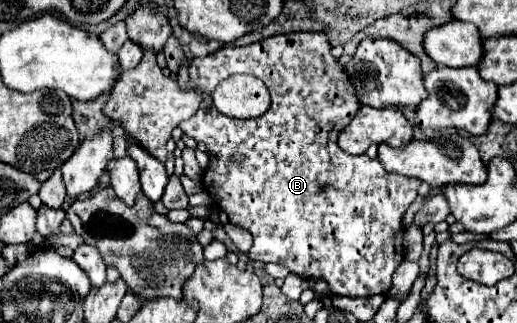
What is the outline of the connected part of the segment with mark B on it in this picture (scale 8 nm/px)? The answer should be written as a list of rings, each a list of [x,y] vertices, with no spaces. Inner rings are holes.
[[[293,32],[293,34],[283,34],[283,36],[271,36],[265,38],[261,42],[249,44],[249,46],[223,46],[219,50],[215,50],[213,54],[207,54],[203,58],[193,58],[189,64],[189,78],[191,82],[203,92],[203,94],[211,94],[215,90],[215,86],[229,78],[231,74],[255,74],[259,80],[265,82],[265,86],[271,92],[271,106],[269,110],[259,116],[259,118],[251,118],[251,120],[239,120],[239,118],[229,118],[223,116],[221,112],[217,112],[217,108],[213,106],[201,106],[189,120],[181,122],[179,128],[195,138],[197,142],[205,142],[207,144],[207,154],[209,154],[209,166],[205,168],[205,176],[203,176],[203,186],[205,192],[213,198],[213,202],[219,202],[219,208],[227,212],[229,220],[235,226],[247,228],[253,234],[253,248],[249,250],[249,258],[251,260],[259,260],[259,262],[275,262],[281,266],[287,266],[291,272],[297,272],[297,276],[301,278],[323,278],[333,294],[339,296],[371,296],[371,294],[383,294],[385,298],[389,298],[389,290],[391,290],[391,276],[397,270],[397,266],[403,262],[403,214],[409,208],[409,204],[417,198],[417,188],[419,188],[419,180],[417,178],[405,178],[401,174],[391,174],[387,170],[383,170],[383,166],[379,164],[379,160],[371,160],[369,156],[361,154],[361,156],[349,156],[347,152],[343,152],[337,144],[337,136],[341,134],[341,130],[351,122],[351,118],[355,118],[357,110],[361,108],[361,102],[355,94],[355,86],[351,86],[347,72],[343,70],[343,64],[331,54],[331,44],[327,40],[327,36],[323,32]]]

